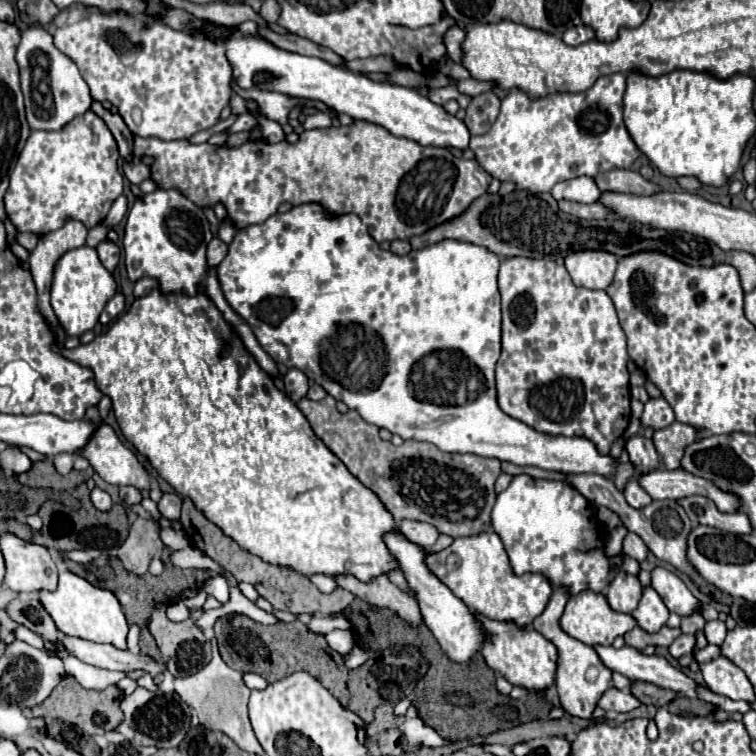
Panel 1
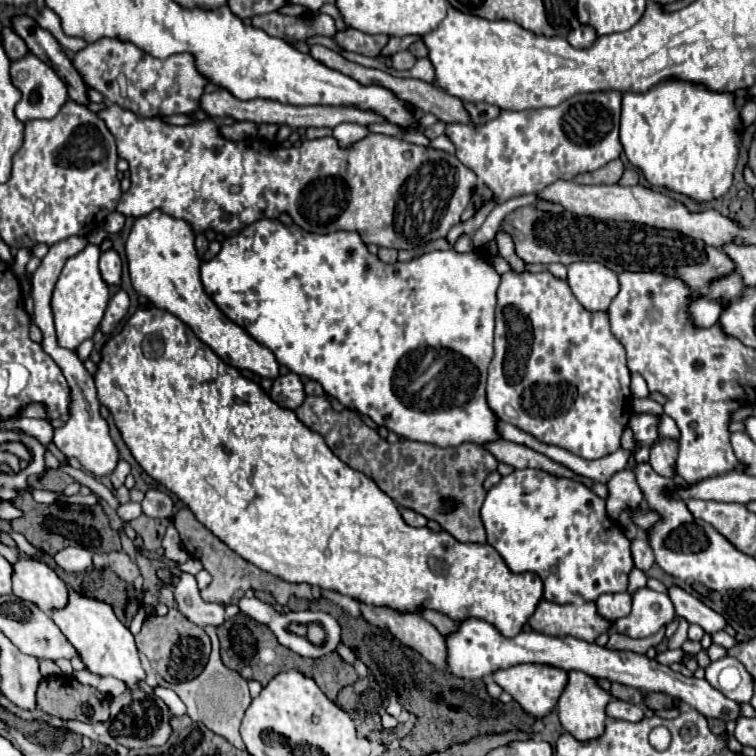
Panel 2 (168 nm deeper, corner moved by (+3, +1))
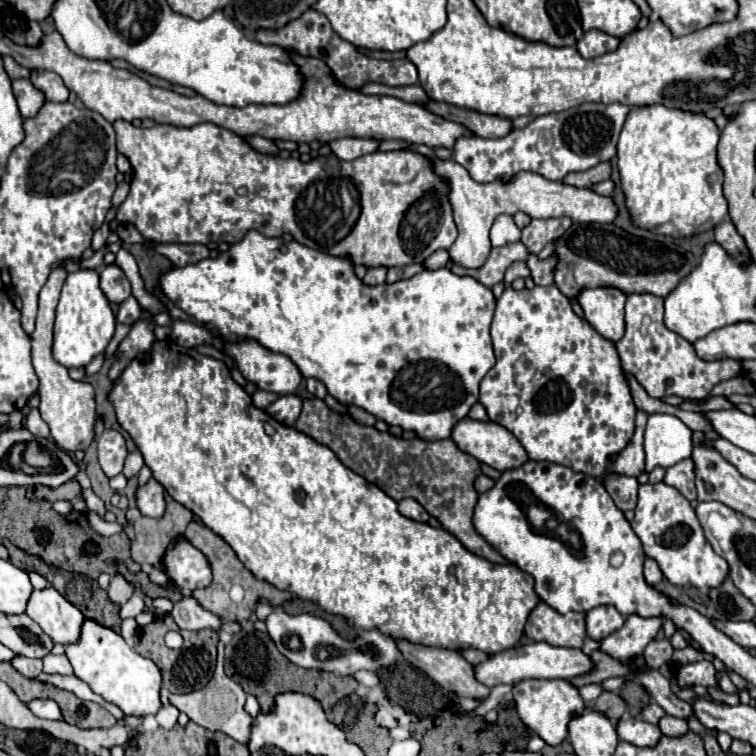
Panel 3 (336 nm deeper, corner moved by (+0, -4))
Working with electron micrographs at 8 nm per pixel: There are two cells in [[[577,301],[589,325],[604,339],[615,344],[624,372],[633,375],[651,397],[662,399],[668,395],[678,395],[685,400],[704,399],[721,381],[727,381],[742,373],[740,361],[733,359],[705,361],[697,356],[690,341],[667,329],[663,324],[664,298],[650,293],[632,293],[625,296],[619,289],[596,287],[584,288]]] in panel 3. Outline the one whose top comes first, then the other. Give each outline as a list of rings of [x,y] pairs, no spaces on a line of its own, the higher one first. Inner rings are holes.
[[[584,288],[578,295],[578,302],[589,325],[608,339],[617,344],[626,329],[624,308],[627,296],[614,288]]]
[[[650,293],[627,295],[624,308],[626,329],[623,338],[615,344],[624,372],[633,375],[651,397],[662,399],[678,395],[685,400],[704,399],[721,381],[742,373],[740,361],[705,361],[698,357],[690,341],[665,327],[663,314],[664,298]]]

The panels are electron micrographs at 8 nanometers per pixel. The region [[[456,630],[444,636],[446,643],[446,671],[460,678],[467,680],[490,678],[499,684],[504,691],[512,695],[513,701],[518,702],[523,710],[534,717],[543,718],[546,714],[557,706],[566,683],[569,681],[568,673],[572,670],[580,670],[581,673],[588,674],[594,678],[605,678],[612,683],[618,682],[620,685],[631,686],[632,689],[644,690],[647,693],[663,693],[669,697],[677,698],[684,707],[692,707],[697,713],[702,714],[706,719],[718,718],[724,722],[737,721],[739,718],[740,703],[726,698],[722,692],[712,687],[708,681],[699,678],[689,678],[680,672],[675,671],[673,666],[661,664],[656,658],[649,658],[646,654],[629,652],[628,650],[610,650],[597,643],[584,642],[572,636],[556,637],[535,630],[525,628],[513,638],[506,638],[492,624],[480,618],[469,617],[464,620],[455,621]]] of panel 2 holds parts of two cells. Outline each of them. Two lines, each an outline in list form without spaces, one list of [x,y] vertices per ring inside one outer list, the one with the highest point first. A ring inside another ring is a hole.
[[[469,617],[464,620],[455,621],[456,630],[444,636],[446,643],[446,671],[460,678],[467,680],[490,678],[490,675],[498,669],[508,669],[509,666],[525,665],[527,663],[538,663],[540,665],[549,665],[555,669],[565,670],[565,673],[571,673],[572,670],[580,670],[581,673],[588,674],[594,678],[605,678],[612,683],[618,682],[620,685],[631,686],[632,689],[644,690],[647,693],[663,693],[669,697],[677,698],[684,707],[692,707],[697,713],[702,714],[706,719],[718,718],[724,722],[737,721],[739,718],[740,703],[726,698],[722,692],[712,687],[708,681],[699,678],[689,678],[680,672],[675,671],[673,666],[661,664],[656,658],[649,658],[646,654],[629,652],[628,650],[610,650],[597,643],[584,642],[579,638],[572,636],[556,637],[535,630],[525,628],[513,638],[506,638],[492,624],[480,618]]]
[[[527,663],[525,665],[509,666],[508,669],[498,669],[490,675],[490,680],[499,684],[504,691],[512,695],[513,701],[518,702],[523,710],[534,717],[543,718],[557,706],[566,683],[569,681],[565,670],[555,669],[549,665]]]

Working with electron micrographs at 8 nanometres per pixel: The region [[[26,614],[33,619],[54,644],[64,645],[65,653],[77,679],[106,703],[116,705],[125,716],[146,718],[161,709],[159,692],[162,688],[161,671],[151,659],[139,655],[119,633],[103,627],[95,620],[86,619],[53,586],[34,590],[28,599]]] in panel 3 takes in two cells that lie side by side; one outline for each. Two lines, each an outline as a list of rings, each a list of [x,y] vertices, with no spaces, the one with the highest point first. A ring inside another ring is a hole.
[[[53,586],[34,590],[28,599],[26,614],[33,619],[54,644],[77,644],[85,616]]]
[[[86,619],[80,628],[77,644],[67,644],[65,653],[77,679],[86,683],[89,689],[106,703],[116,705],[125,716],[146,718],[155,716],[161,709],[159,692],[162,688],[161,671],[151,659],[139,655],[119,633],[103,627],[95,620]]]

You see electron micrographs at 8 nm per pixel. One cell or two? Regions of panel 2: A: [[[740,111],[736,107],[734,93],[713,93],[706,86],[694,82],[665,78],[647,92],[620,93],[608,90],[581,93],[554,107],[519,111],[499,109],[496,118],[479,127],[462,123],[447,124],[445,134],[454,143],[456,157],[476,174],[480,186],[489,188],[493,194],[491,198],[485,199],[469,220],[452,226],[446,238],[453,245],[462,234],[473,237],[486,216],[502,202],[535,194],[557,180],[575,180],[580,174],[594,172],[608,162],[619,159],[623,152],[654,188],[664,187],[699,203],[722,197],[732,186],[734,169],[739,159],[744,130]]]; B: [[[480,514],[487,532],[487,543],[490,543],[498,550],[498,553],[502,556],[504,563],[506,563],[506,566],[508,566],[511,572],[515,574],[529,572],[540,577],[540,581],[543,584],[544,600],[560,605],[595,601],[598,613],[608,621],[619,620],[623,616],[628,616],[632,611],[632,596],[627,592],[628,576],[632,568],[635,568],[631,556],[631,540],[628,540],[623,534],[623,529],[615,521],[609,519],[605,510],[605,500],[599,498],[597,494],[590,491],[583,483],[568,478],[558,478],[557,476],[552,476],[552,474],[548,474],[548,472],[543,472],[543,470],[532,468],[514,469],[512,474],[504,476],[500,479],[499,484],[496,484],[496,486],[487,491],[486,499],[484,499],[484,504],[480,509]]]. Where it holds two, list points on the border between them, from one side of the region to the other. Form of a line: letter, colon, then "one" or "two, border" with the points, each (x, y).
A: two, border (622, 93), (618, 137), (623, 151)
B: two, border (626, 591), (602, 593), (594, 600)

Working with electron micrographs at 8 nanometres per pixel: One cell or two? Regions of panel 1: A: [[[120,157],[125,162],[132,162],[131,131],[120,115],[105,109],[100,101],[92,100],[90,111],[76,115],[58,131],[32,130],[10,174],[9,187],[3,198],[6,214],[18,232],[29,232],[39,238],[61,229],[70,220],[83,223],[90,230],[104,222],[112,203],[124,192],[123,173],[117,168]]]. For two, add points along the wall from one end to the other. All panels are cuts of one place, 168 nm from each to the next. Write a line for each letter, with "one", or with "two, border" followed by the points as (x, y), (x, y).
A: two, border (90, 110), (102, 120), (110, 131), (120, 156)

